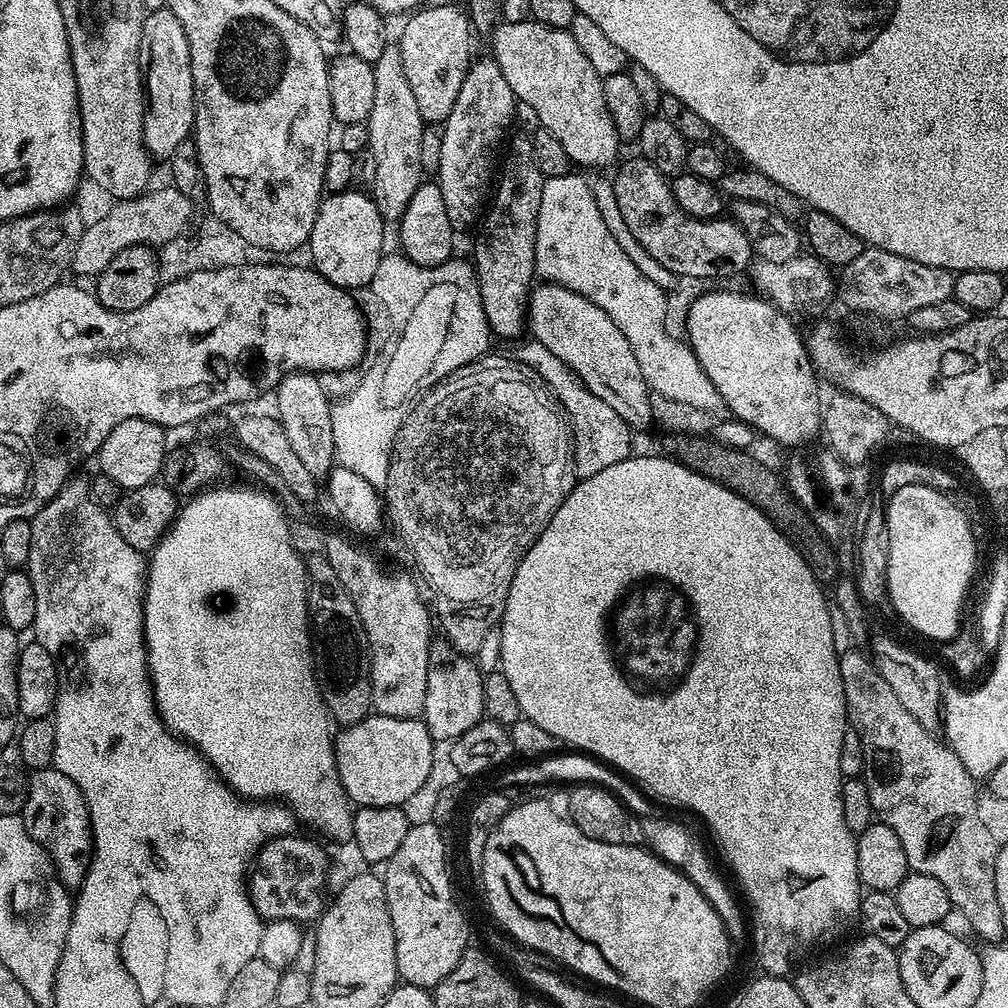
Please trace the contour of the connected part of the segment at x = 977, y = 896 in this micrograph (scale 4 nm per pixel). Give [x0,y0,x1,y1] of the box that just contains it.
[840,652,1006,945]

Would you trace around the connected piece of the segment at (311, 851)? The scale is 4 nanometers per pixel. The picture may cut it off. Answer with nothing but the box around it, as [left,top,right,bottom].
[246,834,330,926]

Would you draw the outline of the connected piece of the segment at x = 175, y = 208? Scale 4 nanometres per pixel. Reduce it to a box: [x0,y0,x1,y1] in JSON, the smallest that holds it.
[72,186,193,278]

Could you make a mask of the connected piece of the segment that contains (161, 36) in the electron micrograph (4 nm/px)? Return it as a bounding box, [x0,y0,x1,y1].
[140,6,196,161]

